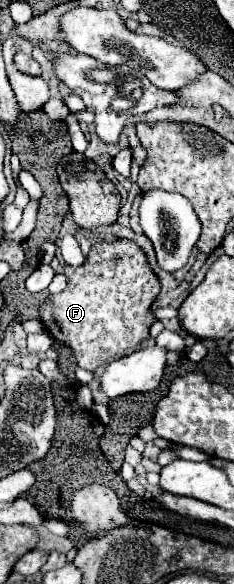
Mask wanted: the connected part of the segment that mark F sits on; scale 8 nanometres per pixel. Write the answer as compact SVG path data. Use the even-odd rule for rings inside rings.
M128 238L98 242L82 266L66 264L64 270L68 286L42 302L40 320L54 340L72 348L78 366L92 372L148 338L148 328L154 324L150 306L160 292L160 280L136 242Z

